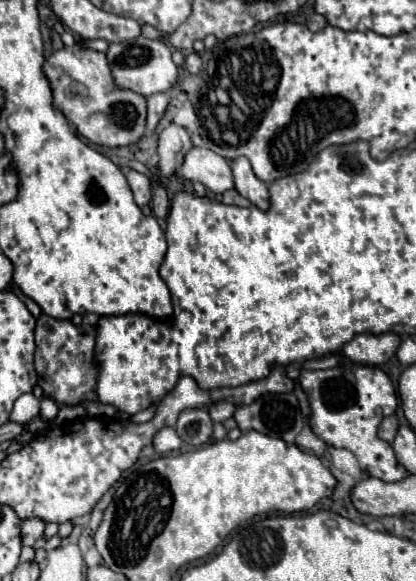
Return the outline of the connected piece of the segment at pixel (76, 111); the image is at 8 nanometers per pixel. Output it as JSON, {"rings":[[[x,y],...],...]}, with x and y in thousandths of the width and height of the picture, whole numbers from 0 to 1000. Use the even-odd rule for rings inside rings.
{"rings":[[[185,76],[147,83],[108,103],[103,124],[123,141],[132,186],[142,186],[214,244],[276,255],[325,248],[349,231],[349,169],[315,155],[276,151],[252,93],[200,86]]]}

